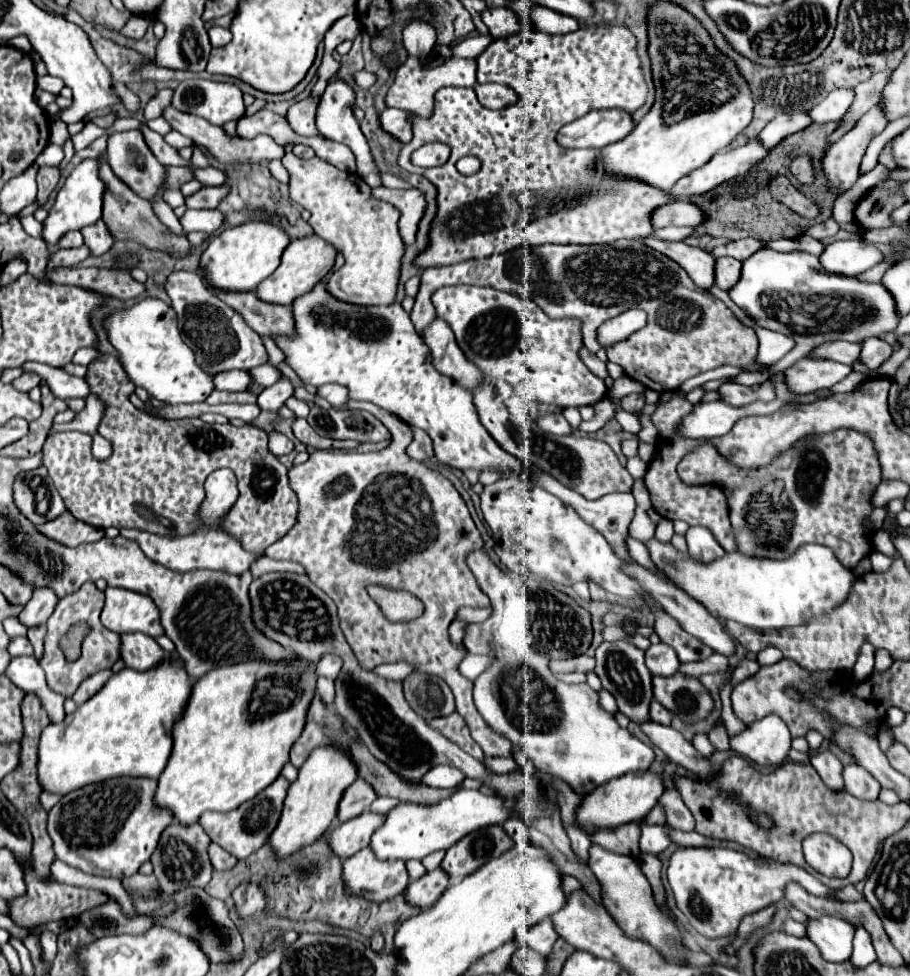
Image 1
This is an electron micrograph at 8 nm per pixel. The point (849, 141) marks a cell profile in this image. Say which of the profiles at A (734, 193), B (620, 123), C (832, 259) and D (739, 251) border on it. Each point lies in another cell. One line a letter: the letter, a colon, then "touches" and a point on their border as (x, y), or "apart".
A: touches (825, 153)
B: apart
C: apart
D: apart

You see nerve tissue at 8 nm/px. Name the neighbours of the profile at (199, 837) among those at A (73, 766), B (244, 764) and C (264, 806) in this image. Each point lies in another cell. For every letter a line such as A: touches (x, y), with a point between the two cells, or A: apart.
A: apart
B: touches (184, 824)
C: touches (204, 831)

